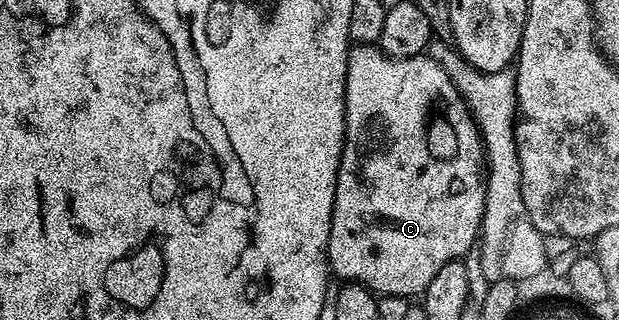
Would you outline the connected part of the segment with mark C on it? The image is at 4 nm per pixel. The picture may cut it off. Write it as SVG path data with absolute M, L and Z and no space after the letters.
M354 45L349 52L347 80L345 81L345 147L341 153L341 163L335 184L335 204L331 216L331 236L329 237L329 269L346 283L357 282L380 296L390 294L412 299L413 294L424 295L427 284L435 280L435 272L443 264L464 259L469 249L474 249L481 232L481 221L485 211L485 179L487 163L485 148L481 145L481 134L473 123L461 92L448 78L447 72L430 56L417 54L414 58L389 58L376 45Z

